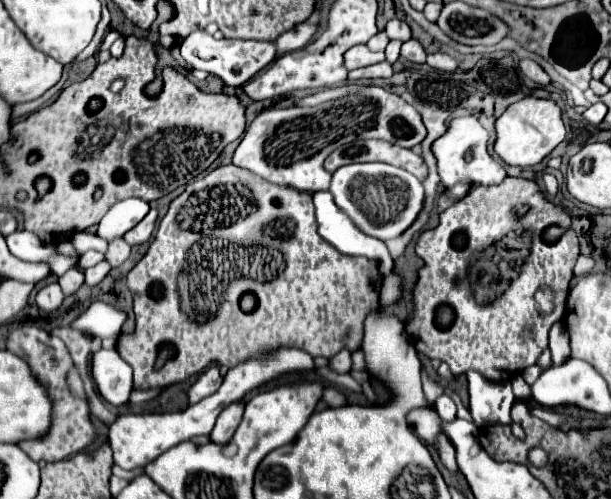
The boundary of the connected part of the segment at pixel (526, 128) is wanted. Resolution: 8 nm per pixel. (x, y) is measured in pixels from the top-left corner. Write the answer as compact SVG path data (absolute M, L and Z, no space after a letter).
M524 97L516 101L496 119L496 133L498 139L494 143L494 151L500 159L508 165L518 167L532 167L538 165L546 155L552 153L566 137L566 127L562 121L562 111L552 99L538 99L538 97Z

